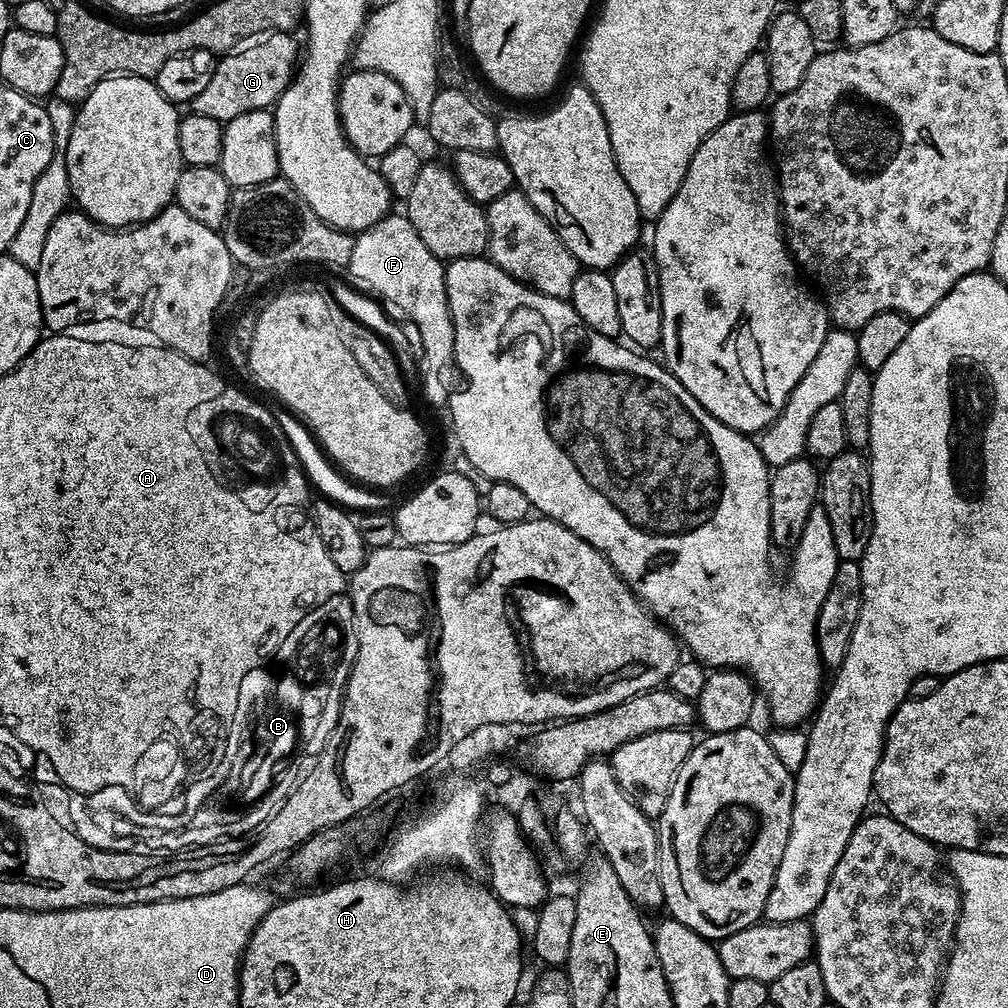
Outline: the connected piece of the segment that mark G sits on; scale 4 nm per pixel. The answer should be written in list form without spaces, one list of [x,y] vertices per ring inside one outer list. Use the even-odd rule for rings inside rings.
[[[269,31],[263,38],[221,55],[210,83],[190,102],[191,111],[227,122],[250,110],[271,109],[290,86],[302,56],[301,45],[296,45],[294,37],[292,32]]]

